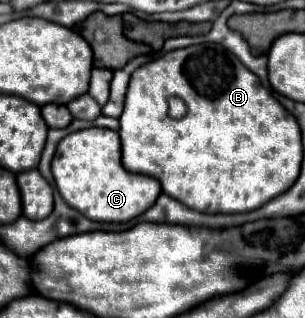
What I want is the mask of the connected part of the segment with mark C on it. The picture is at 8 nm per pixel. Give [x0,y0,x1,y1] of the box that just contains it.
[51,129,159,223]

